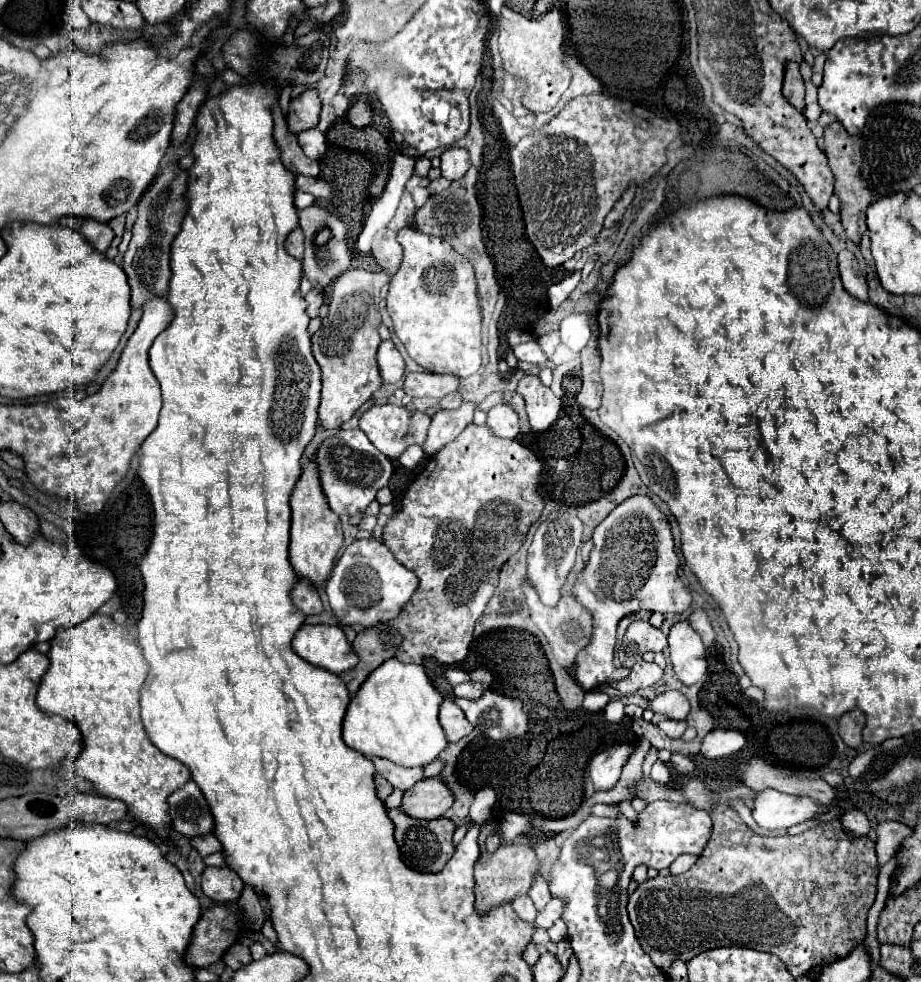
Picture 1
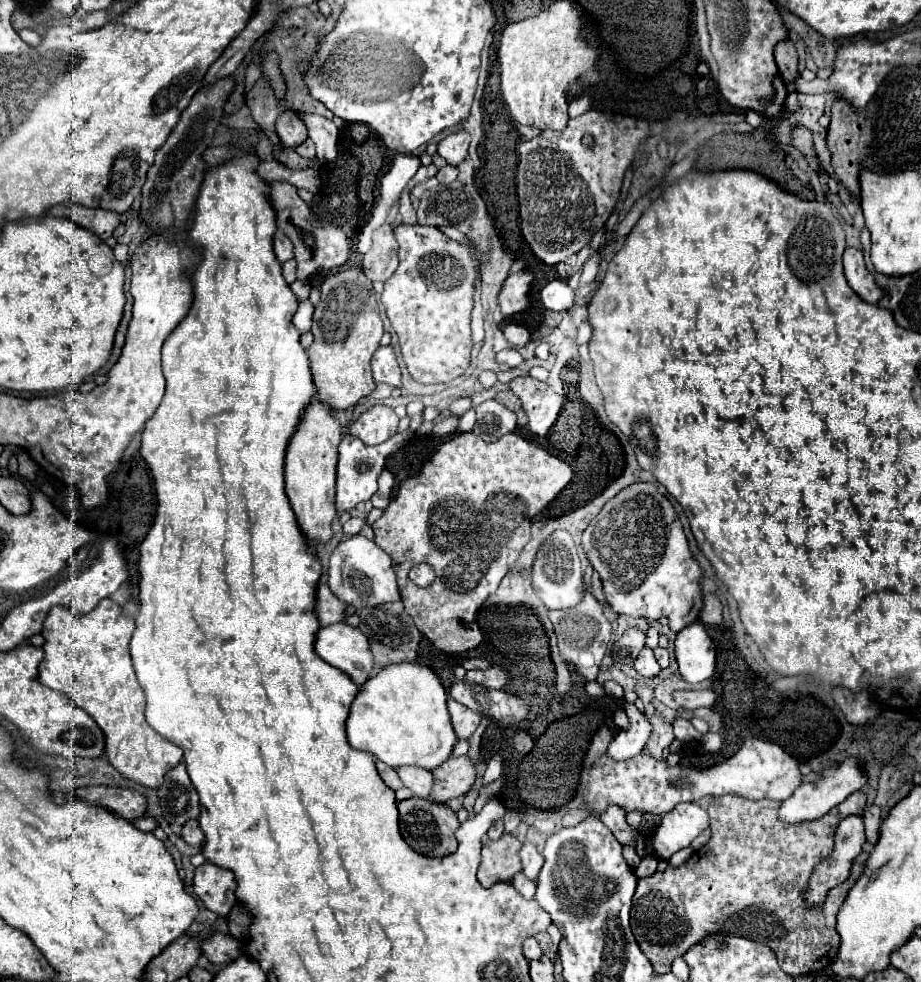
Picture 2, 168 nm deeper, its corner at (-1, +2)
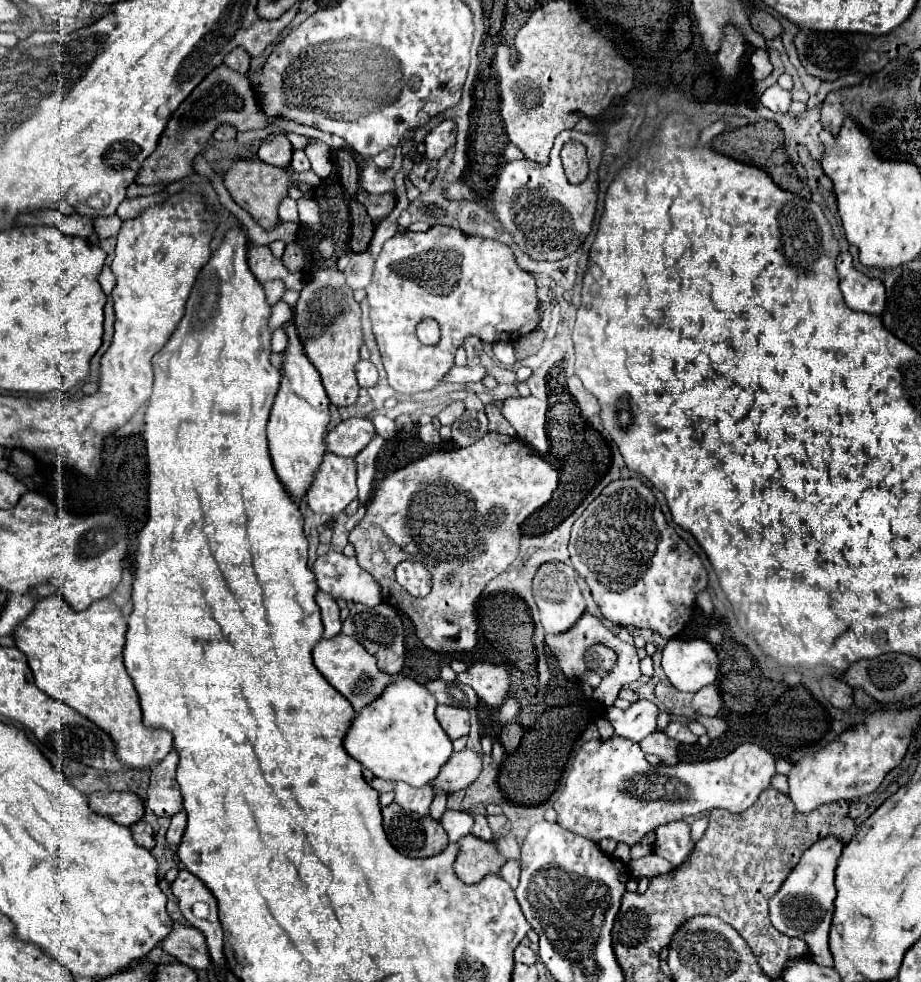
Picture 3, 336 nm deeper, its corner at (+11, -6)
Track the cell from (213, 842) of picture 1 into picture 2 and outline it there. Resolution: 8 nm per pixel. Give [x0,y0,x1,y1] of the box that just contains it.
[181,819,203,845]

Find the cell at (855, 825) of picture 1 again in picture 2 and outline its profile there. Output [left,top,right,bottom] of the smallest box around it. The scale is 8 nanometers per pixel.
[803,815,865,909]

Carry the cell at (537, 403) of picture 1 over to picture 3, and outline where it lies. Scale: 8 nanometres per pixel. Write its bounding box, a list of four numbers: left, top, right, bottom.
[501,397,549,453]

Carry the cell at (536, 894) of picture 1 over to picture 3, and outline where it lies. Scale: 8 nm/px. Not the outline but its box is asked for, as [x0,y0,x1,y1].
[495,833,521,861]

